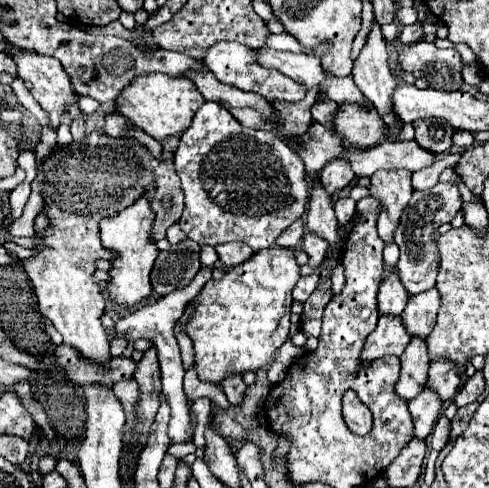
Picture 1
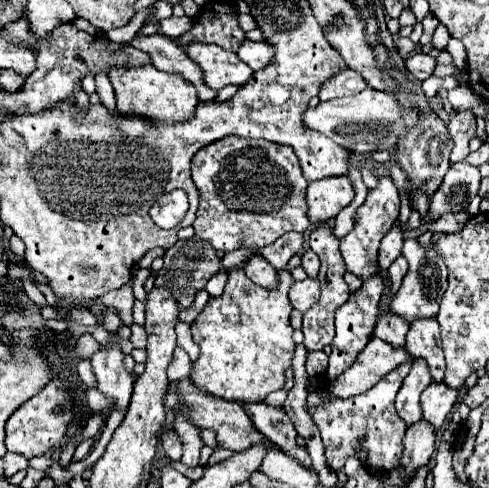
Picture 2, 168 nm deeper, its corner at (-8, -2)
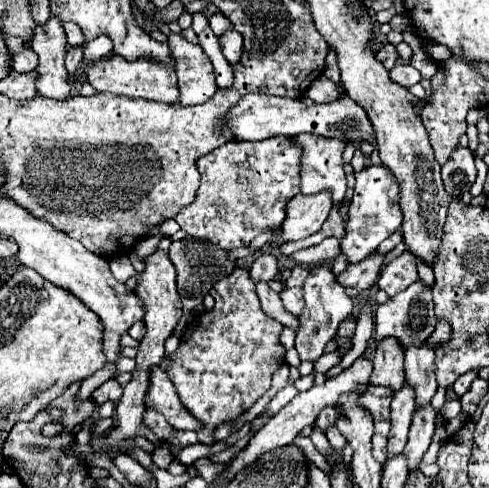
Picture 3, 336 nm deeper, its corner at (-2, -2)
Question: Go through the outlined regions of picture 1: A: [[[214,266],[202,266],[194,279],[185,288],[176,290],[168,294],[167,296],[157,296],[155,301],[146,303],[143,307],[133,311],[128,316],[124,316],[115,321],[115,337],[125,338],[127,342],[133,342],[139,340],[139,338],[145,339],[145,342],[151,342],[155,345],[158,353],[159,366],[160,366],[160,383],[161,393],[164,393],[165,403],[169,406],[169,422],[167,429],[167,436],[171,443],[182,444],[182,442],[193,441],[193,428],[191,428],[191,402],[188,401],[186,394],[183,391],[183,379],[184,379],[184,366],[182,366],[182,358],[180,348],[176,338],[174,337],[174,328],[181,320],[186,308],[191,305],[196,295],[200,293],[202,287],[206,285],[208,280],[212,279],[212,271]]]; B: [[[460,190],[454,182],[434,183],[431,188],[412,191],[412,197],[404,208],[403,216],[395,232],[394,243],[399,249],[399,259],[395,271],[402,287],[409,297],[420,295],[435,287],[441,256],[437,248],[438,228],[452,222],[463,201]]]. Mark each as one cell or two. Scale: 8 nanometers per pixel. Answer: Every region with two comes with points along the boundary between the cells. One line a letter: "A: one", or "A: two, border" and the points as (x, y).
A: one
B: one

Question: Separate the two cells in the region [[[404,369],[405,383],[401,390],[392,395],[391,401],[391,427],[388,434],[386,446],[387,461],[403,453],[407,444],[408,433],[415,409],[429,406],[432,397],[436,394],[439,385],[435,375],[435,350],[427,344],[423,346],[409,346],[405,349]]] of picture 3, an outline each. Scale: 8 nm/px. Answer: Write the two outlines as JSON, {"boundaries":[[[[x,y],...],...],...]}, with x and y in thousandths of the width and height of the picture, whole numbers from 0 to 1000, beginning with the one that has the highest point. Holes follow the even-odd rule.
{"boundaries":[[[[873,705],[828,715],[828,785],[849,803],[849,838],[877,832],[898,789],[890,768],[890,717]]],[[[826,785],[820,799],[802,809],[800,822],[800,875],[789,914],[791,945],[824,928],[832,910],[840,861],[849,844],[847,797]]]]}

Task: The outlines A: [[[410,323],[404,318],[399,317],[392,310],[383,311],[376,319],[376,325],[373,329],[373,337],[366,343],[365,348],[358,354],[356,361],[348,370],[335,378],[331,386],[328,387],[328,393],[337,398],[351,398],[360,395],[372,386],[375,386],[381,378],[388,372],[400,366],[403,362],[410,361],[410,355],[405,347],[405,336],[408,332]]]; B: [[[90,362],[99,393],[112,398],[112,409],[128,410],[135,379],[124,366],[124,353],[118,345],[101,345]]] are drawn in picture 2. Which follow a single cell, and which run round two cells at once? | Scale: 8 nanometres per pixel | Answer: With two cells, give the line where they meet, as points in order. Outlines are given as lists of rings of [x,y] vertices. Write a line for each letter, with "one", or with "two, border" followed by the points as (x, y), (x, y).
A: two, border (373, 335), (394, 346), (403, 348)
B: one

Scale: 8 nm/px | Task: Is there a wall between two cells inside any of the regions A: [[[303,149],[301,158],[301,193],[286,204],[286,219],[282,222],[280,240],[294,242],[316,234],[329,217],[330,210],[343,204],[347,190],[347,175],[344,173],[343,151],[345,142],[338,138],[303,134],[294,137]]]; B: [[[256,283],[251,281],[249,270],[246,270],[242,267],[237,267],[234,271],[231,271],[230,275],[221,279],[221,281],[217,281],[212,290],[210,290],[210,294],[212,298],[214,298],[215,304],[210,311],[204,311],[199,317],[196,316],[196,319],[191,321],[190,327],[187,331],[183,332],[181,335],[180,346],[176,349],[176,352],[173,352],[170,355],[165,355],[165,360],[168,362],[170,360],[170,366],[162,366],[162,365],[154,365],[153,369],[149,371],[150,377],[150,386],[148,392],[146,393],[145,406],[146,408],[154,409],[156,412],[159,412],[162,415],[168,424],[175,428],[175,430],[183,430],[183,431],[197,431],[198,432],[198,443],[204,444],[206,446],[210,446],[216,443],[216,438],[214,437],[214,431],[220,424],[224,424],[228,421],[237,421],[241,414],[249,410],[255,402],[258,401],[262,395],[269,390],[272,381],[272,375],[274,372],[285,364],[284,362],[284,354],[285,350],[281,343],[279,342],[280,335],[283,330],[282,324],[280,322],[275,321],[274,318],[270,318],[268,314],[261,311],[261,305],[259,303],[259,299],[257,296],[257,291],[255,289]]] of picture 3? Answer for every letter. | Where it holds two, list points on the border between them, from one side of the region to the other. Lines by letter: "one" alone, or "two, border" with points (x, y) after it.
A: two, border (300, 193), (312, 194), (328, 190), (331, 194), (331, 204), (333, 206)
B: two, border (164, 366), (164, 372), (173, 385), (181, 405), (199, 421), (201, 427), (197, 431)

